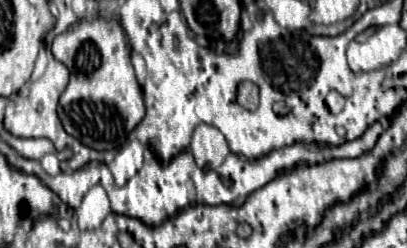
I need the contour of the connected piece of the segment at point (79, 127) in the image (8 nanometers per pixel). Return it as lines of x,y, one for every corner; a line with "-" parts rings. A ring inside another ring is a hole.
95,17
91,23
81,21
63,35
55,37
53,41
53,55
57,61
65,63
71,71
71,79
67,89
63,91
59,99
59,119
69,135
79,139
83,145
105,151
105,149
119,149
125,141
127,135
139,125
139,121
145,115
145,105
143,105
143,93
141,87
135,79
131,57
129,57
129,47
127,47
127,37
121,25
115,19
101,19

